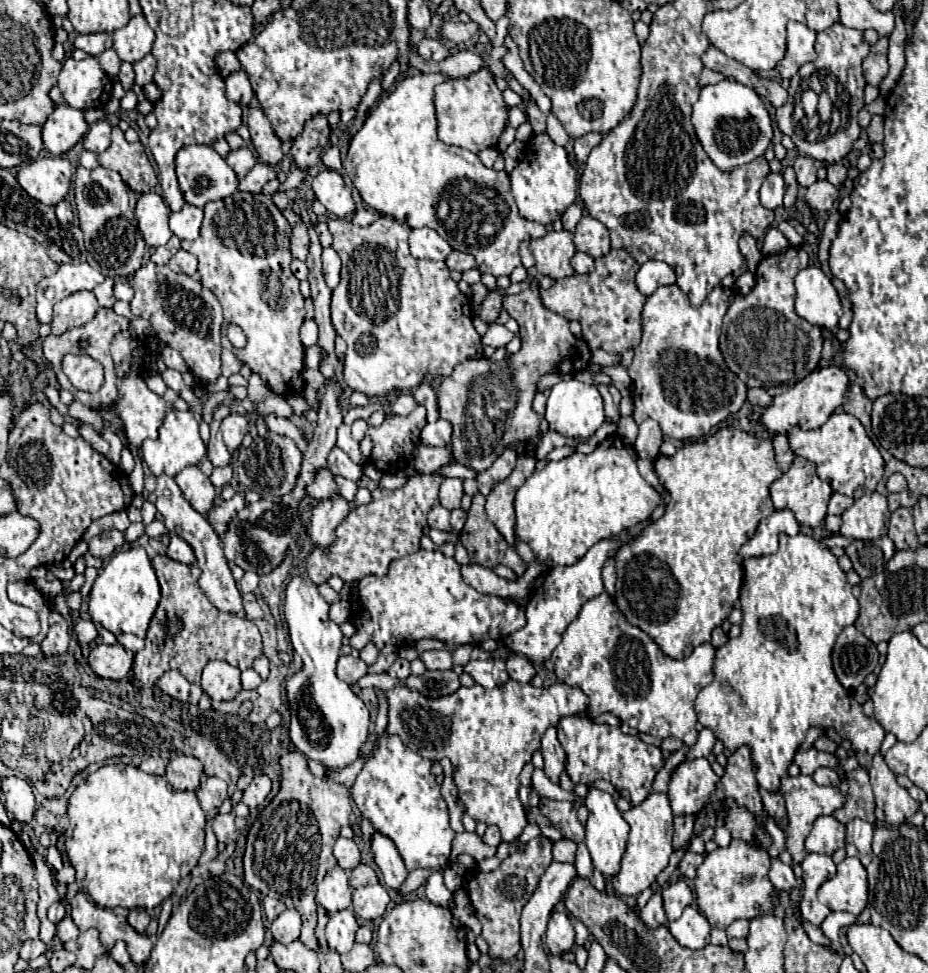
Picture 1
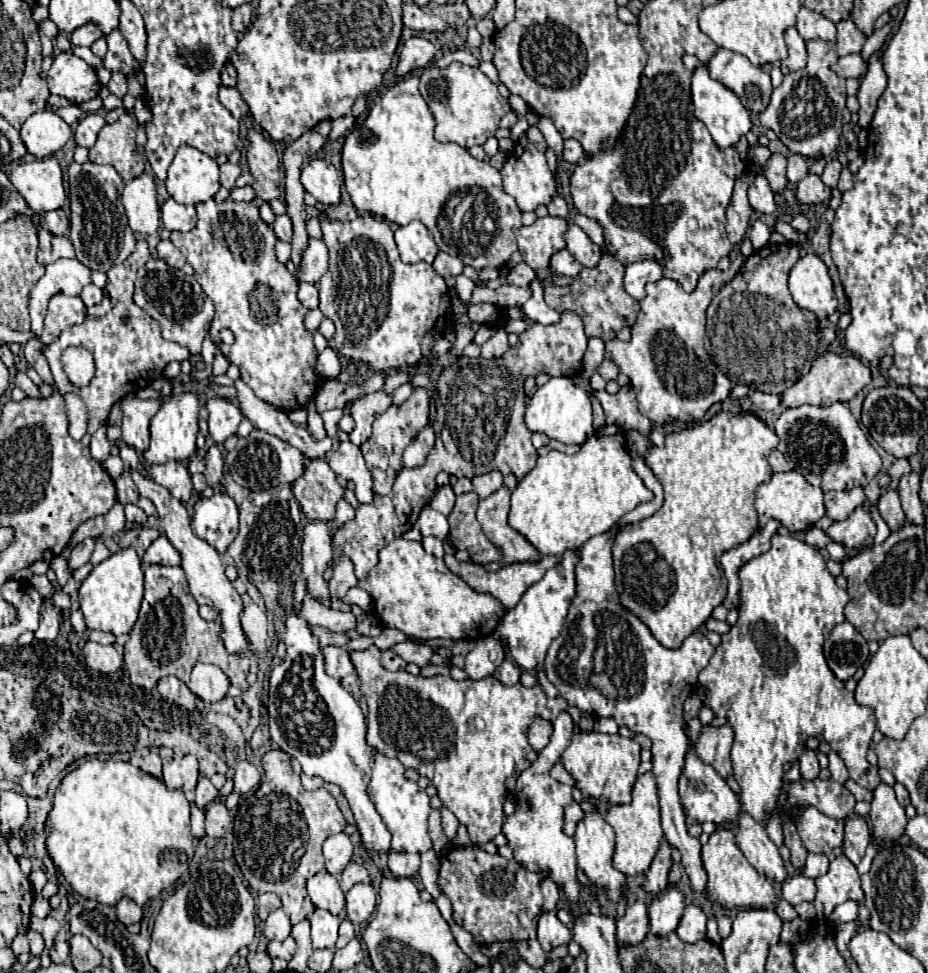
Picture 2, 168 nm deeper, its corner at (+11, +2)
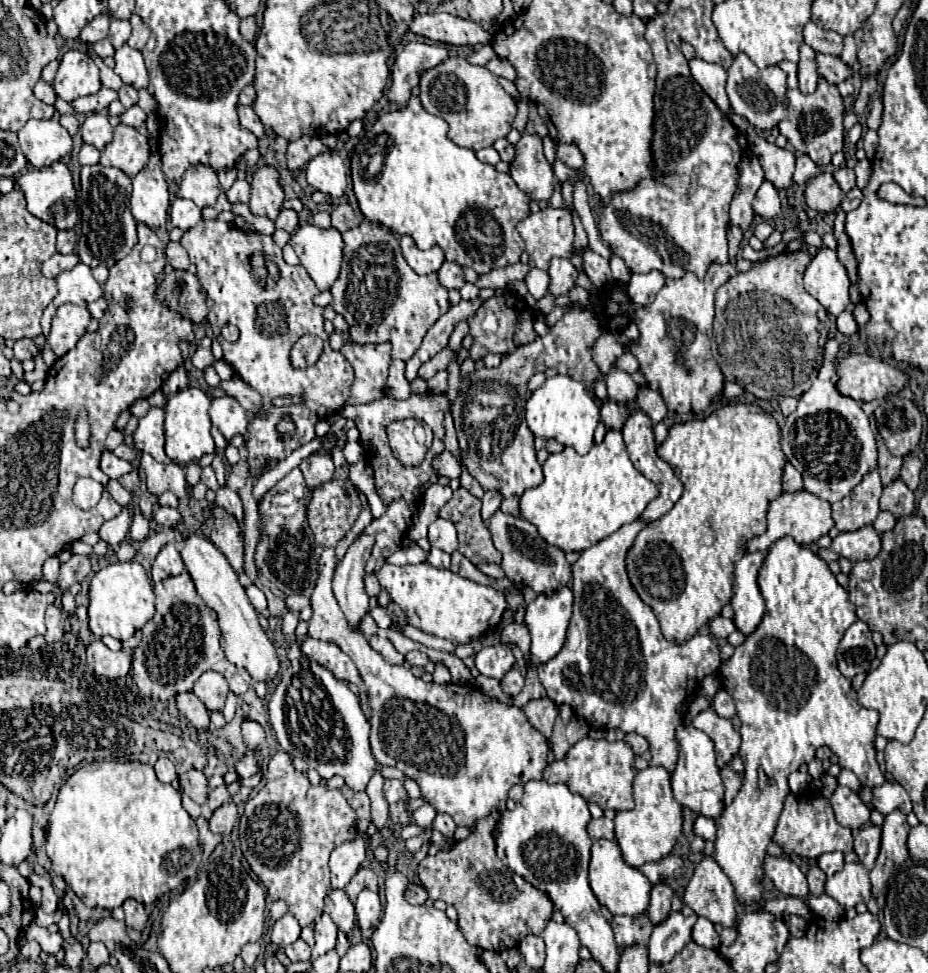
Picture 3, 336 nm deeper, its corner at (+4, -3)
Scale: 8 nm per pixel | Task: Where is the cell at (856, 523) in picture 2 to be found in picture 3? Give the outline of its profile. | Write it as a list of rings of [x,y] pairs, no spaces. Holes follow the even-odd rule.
[[[865,526],[865,528],[859,528],[857,532],[839,534],[833,540],[831,550],[851,562],[871,560],[881,550],[881,538],[873,526]]]

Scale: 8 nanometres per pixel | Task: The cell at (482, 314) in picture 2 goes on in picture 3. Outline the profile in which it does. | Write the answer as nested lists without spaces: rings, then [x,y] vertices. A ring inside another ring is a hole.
[[[505,292],[505,294],[497,294],[489,300],[485,300],[477,312],[469,318],[469,326],[471,326],[471,336],[473,336],[473,344],[469,348],[469,356],[473,360],[481,360],[487,354],[501,354],[507,356],[511,352],[515,352],[519,346],[529,344],[537,338],[535,330],[533,330],[533,322],[535,322],[537,312],[533,308],[529,308],[519,296],[515,296],[513,292]],[[485,324],[495,324],[495,330],[489,330]]]

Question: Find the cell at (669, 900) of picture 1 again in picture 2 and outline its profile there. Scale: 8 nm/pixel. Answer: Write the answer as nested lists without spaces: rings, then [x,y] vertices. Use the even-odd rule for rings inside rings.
[[[668,887],[666,891],[658,893],[648,907],[650,931],[654,935],[666,935],[676,931],[682,911],[684,911],[684,895],[680,889]]]

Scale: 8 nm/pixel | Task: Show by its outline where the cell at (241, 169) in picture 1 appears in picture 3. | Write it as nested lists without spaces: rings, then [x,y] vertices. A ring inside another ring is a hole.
[[[237,180],[237,182],[229,188],[229,192],[227,192],[227,200],[229,200],[231,204],[237,204],[237,202],[247,204],[247,202],[249,202],[249,182]]]

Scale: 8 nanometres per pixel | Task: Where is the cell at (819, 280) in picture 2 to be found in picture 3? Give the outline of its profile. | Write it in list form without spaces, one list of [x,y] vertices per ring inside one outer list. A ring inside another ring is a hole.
[[[823,246],[805,272],[805,290],[815,296],[829,314],[839,316],[849,304],[849,286],[847,270],[839,262],[837,252]]]

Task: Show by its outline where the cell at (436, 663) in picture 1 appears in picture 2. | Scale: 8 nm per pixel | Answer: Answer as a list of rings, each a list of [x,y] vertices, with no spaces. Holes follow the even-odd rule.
[[[398,643],[392,647],[392,651],[396,655],[400,655],[406,663],[416,663],[418,667],[426,667],[434,655],[434,649],[430,649],[428,645],[418,645],[418,643]]]

